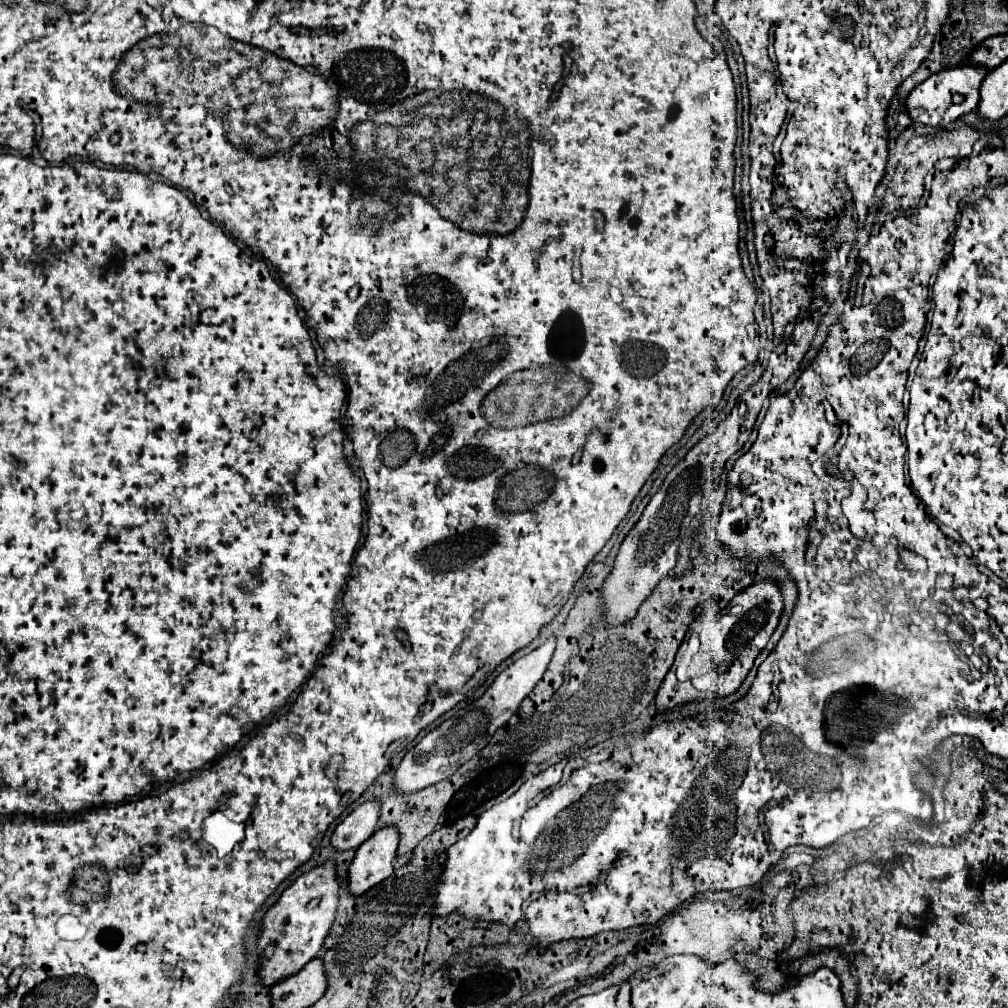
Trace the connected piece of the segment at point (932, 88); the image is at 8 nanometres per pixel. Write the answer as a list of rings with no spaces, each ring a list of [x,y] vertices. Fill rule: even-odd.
[[[961,65],[961,67],[945,69],[945,71],[939,71],[939,73],[931,75],[923,83],[919,83],[909,93],[909,97],[905,101],[907,113],[909,113],[911,121],[939,129],[939,127],[945,127],[949,123],[957,121],[961,115],[971,113],[977,107],[977,103],[979,103],[979,83],[983,81],[983,75],[987,75],[987,69],[971,67],[971,65]],[[953,95],[961,95],[963,101],[961,103],[953,103],[951,101]]]

